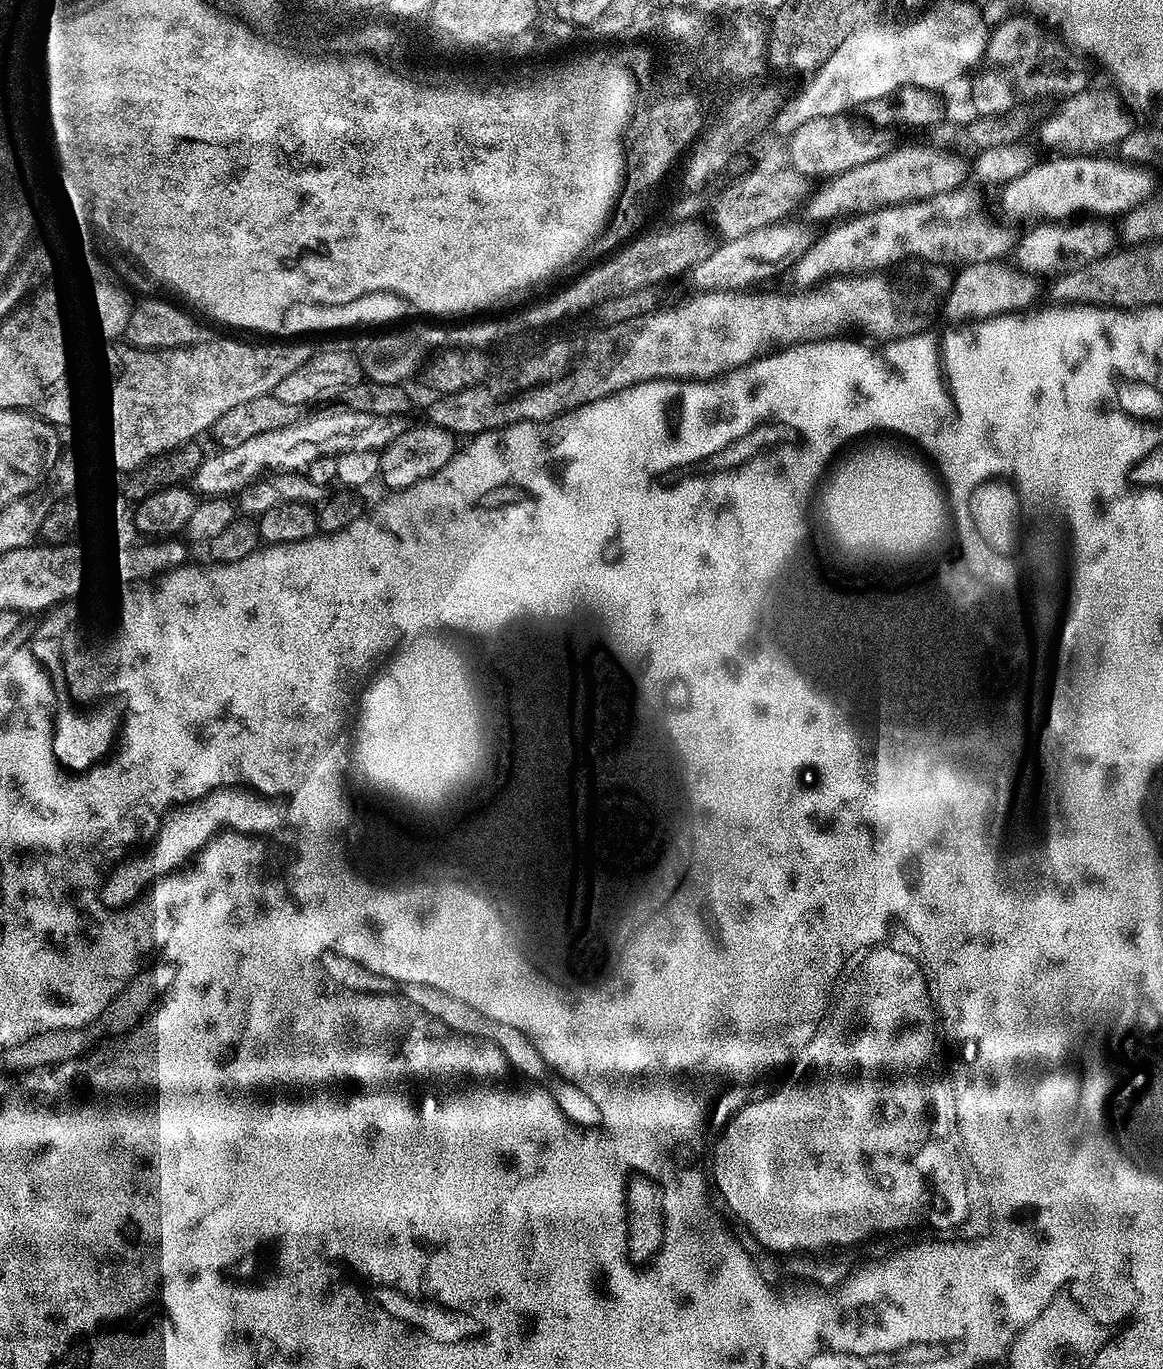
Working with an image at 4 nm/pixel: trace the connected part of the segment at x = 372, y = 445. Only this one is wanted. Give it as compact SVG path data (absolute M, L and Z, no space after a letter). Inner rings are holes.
M344 406L341 412L320 412L309 420L308 417L301 419L298 424L233 443L233 448L228 448L217 456L209 455L196 471L194 484L205 497L231 497L252 481L268 474L271 468L299 472L307 469L318 458L338 458L344 452L354 450L380 452L410 427L408 419L407 415L370 414L351 406Z

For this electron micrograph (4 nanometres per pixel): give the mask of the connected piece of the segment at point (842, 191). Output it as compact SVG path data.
M903 144L893 148L882 158L856 164L850 170L831 177L831 180L825 183L828 185L808 198L807 219L836 222L841 218L859 216L861 212L872 212L875 208L909 204L965 187L970 176L969 157L952 156L950 149L939 148L936 144Z

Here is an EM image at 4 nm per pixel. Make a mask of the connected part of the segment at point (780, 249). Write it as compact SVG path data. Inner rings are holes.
M777 222L750 230L750 234L742 234L742 238L730 238L717 243L709 256L691 268L693 286L700 292L738 292L751 289L759 285L756 284L759 280L768 280L779 272L787 273L796 260L810 250L814 241L814 234L807 228L807 223L792 223Z

